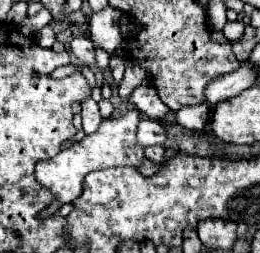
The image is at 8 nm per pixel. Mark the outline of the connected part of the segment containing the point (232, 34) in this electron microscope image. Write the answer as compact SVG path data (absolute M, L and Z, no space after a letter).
M228 21L228 23L224 25L222 33L226 35L228 41L236 41L236 39L242 37L242 33L244 33L244 25L242 25L240 21Z

